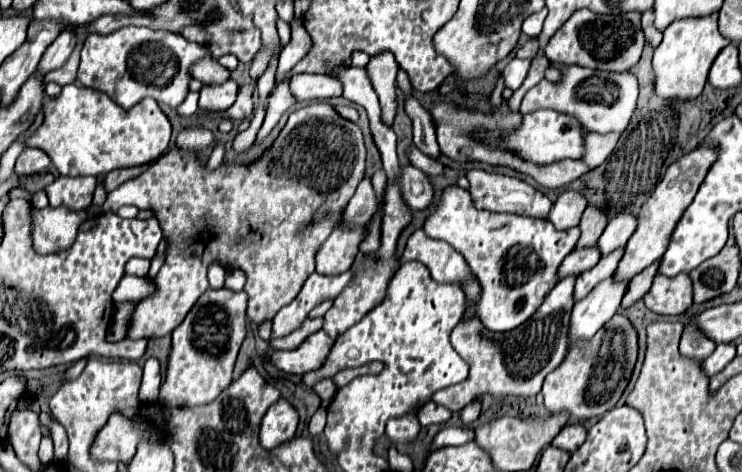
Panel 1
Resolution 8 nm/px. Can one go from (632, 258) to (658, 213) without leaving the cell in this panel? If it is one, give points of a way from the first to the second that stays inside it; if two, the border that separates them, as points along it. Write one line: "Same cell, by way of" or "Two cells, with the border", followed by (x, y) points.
Same cell, by way of (651, 236)

